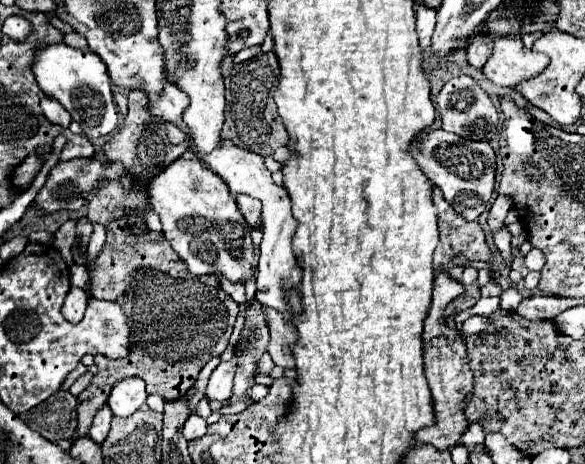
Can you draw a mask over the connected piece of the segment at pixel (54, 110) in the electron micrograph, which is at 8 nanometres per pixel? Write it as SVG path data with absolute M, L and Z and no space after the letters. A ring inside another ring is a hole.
M46 97L44 101L40 101L40 107L42 107L42 113L56 125L62 125L62 127L68 127L70 125L70 115L66 113L66 109L60 105L60 101L52 99L52 97Z

